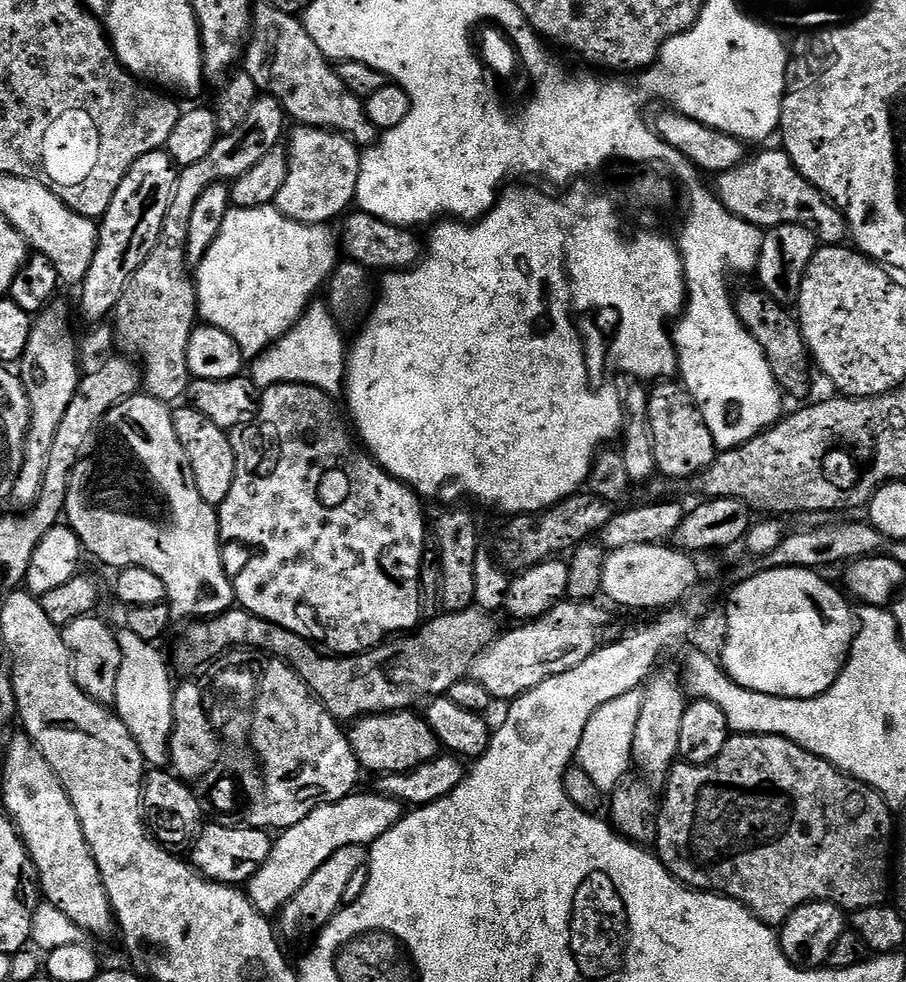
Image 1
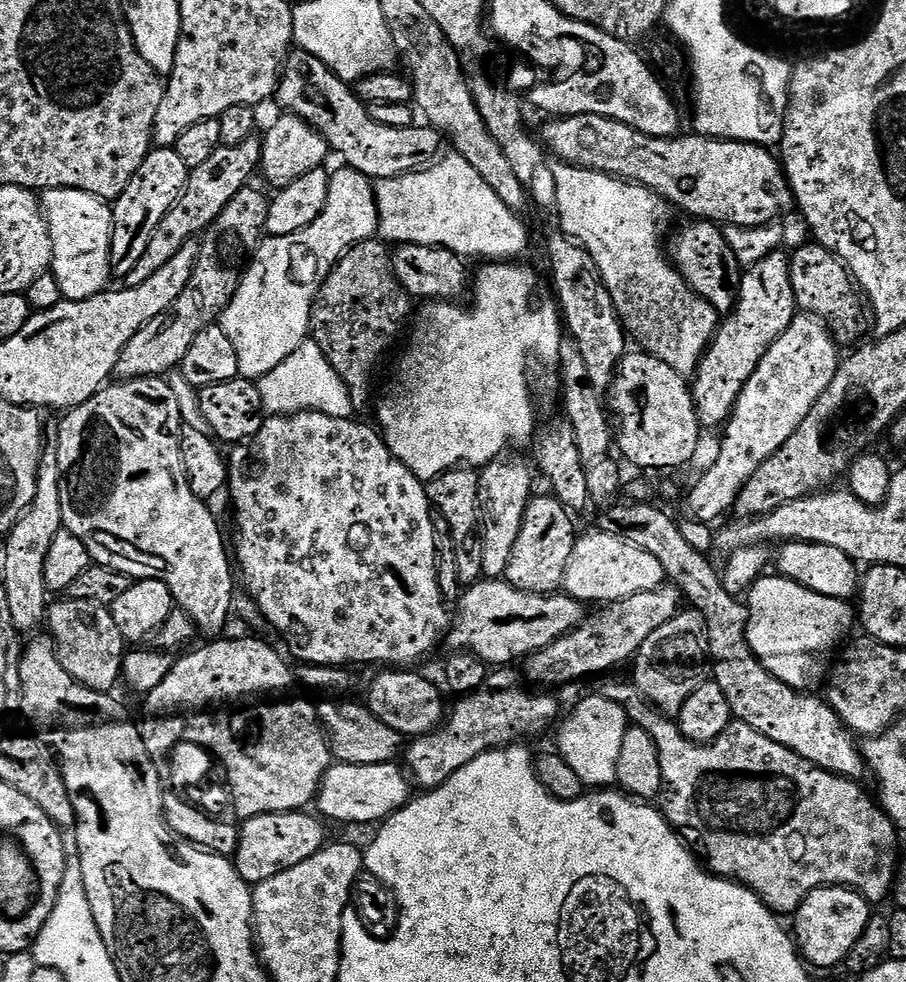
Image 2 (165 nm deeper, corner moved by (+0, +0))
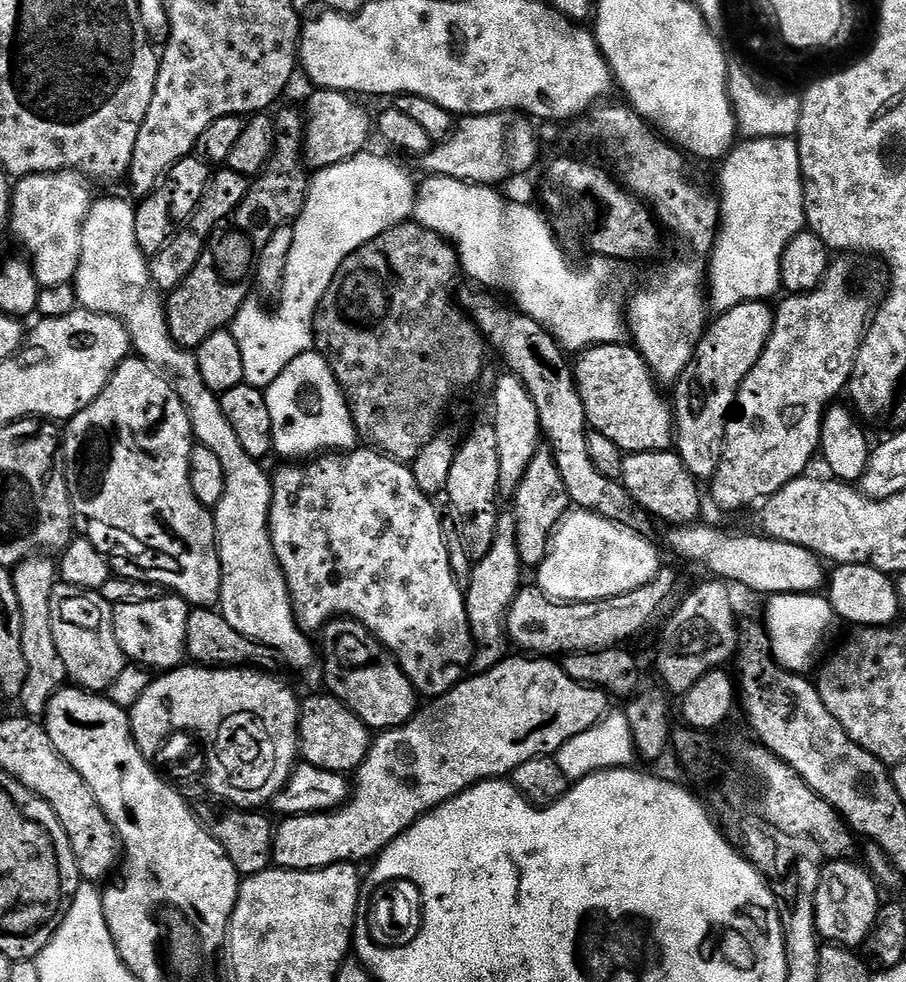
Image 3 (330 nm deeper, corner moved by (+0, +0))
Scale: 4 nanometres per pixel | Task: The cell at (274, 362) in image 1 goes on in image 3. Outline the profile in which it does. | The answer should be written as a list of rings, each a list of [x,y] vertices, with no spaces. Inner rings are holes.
[[[313,350],[294,358],[269,388],[264,389],[266,407],[270,409],[270,422],[274,422],[274,438],[272,446],[275,455],[285,456],[288,462],[300,462],[305,458],[315,457],[317,454],[327,453],[329,450],[351,450],[357,447],[358,437],[352,415],[344,392],[338,386],[326,358]]]

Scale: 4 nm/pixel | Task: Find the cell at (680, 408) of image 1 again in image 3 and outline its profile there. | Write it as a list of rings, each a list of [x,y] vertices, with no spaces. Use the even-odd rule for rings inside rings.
[[[627,343],[598,345],[589,348],[574,360],[576,389],[580,392],[584,413],[591,431],[606,434],[610,442],[619,446],[621,453],[667,452],[674,444],[674,417],[671,403],[659,392],[657,381],[635,347]]]

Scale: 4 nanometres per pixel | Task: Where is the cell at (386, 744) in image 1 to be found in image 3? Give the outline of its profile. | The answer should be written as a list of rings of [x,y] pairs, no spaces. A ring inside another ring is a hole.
[[[323,695],[312,696],[308,701],[305,699],[300,705],[299,755],[303,763],[313,764],[322,770],[355,773],[364,764],[374,739],[373,733],[337,696]]]

